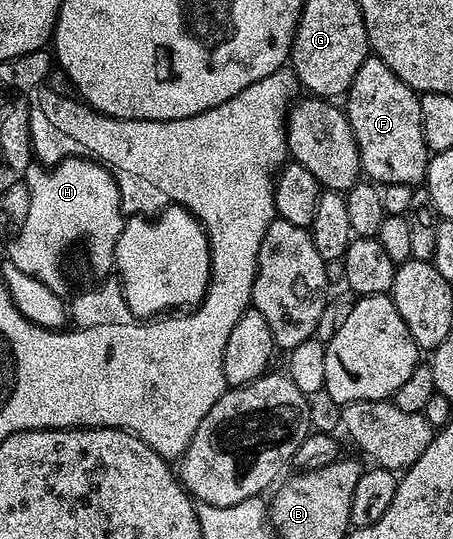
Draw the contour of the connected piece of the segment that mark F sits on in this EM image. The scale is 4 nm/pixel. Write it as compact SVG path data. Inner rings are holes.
M370 56L352 78L347 102L348 123L358 144L361 171L384 186L406 184L415 187L423 183L430 151L422 132L420 94L398 80L382 59Z

